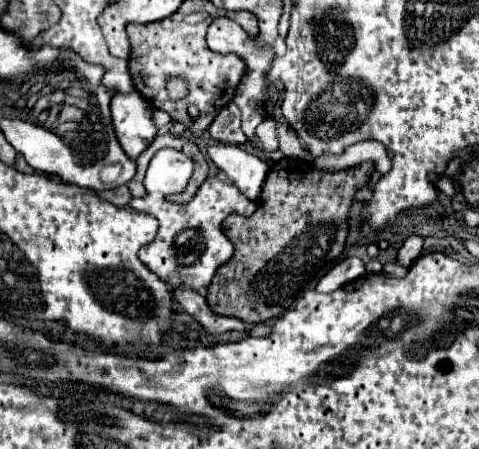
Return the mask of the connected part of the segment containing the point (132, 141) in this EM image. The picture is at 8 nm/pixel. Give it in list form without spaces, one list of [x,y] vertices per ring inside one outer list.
[[[133,91],[131,95],[115,93],[111,99],[111,119],[115,135],[123,147],[123,151],[137,159],[147,145],[155,139],[157,127],[151,121],[149,105],[143,97]]]

